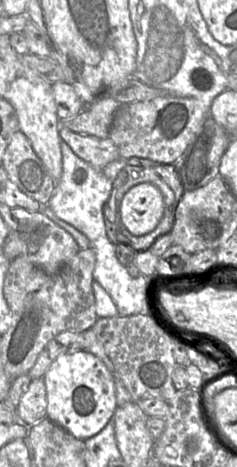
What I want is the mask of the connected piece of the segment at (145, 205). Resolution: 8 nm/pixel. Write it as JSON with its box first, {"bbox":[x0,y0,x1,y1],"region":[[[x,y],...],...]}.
{"bbox":[118,183,164,236],"region":[[[139,183],[123,196],[118,210],[121,224],[134,236],[151,232],[161,221],[164,201],[160,190],[151,183]]]}

